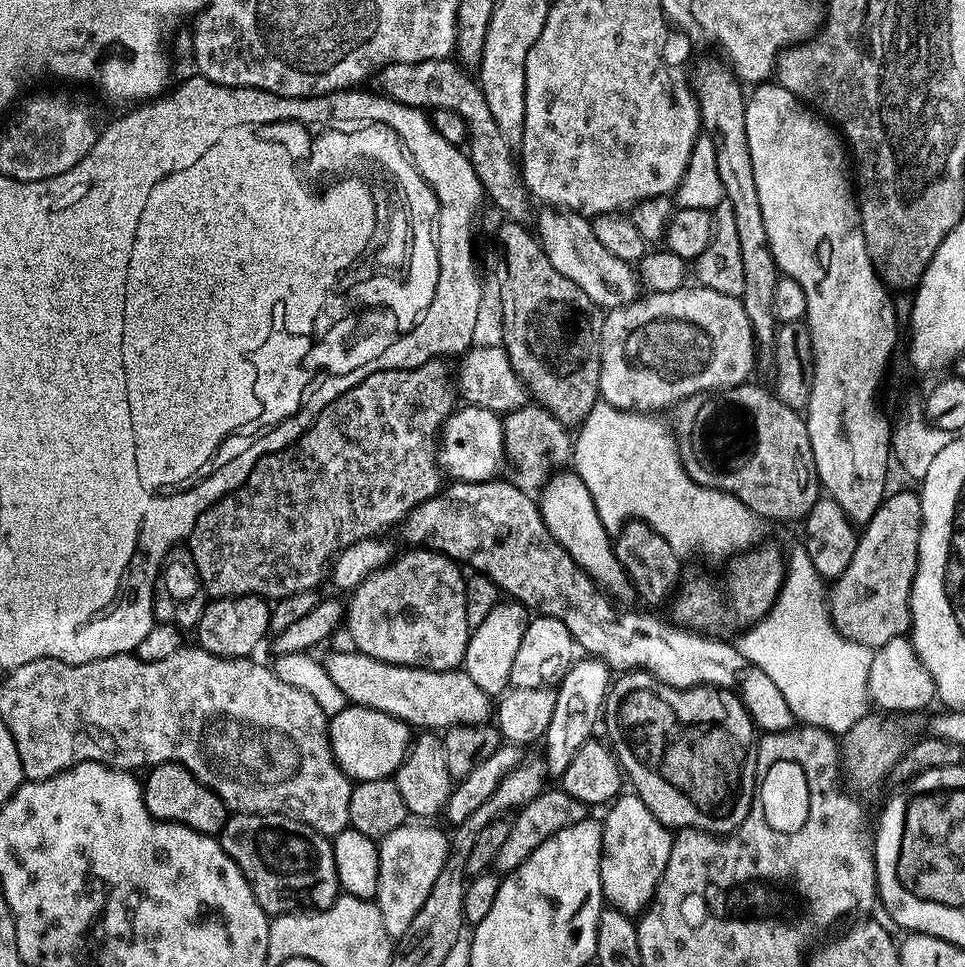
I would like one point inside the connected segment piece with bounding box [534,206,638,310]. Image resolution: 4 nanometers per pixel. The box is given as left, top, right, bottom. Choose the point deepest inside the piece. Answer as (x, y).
(567, 237)

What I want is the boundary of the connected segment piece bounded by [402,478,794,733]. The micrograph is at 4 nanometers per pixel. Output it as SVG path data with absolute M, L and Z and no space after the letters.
M501 478L482 482L452 482L441 487L436 495L416 505L402 521L404 536L412 546L431 546L461 565L469 564L477 573L489 576L500 587L501 593L510 595L519 603L537 613L558 618L570 630L572 639L585 653L595 654L608 664L613 673L646 672L653 681L671 688L698 688L701 685L724 688L735 692L752 716L757 729L769 732L786 732L793 727L794 717L786 698L778 686L758 666L754 666L740 652L735 643L726 644L722 638L711 638L695 630L685 630L659 620L648 612L623 612L614 603L613 597L603 591L599 584L570 558L567 550L558 543L544 525L535 499L515 483L507 484Z

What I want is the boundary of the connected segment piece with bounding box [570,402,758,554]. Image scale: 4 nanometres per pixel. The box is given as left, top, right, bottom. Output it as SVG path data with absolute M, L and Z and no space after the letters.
M597 402L589 416L579 425L580 434L575 435L570 460L574 471L586 482L586 488L594 498L598 518L602 518L602 526L606 526L610 534L615 534L625 520L644 520L657 528L662 538L666 538L666 542L670 542L670 546L678 554L692 552L695 548L705 548L708 552L724 552L727 548L747 550L753 547L757 543L756 513L729 492L693 482L680 461L675 435L667 423L662 424L655 418L657 417L652 414L641 414L635 410L621 411L614 405Z

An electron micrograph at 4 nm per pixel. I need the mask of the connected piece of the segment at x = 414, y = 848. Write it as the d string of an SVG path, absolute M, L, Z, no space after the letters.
M409 822L398 826L398 830L392 830L379 841L380 874L374 900L380 905L382 922L386 922L386 930L393 938L402 937L406 930L410 930L414 914L422 910L422 902L426 902L430 890L434 890L434 882L438 882L438 876L448 861L449 833L432 824L435 823Z

